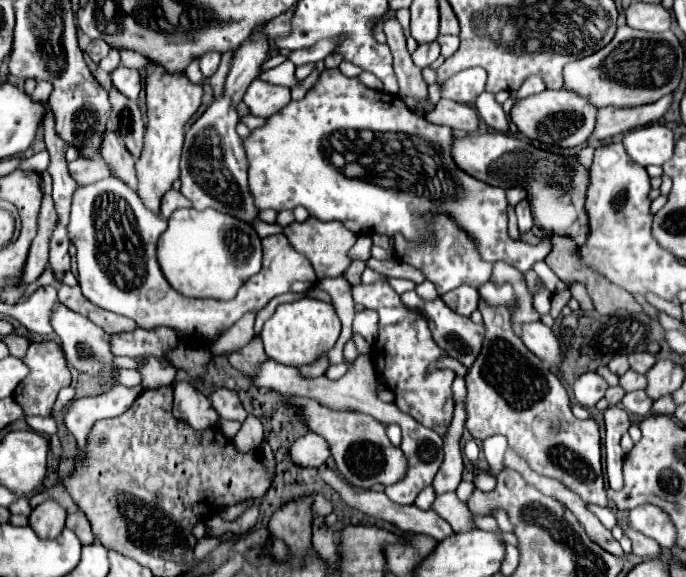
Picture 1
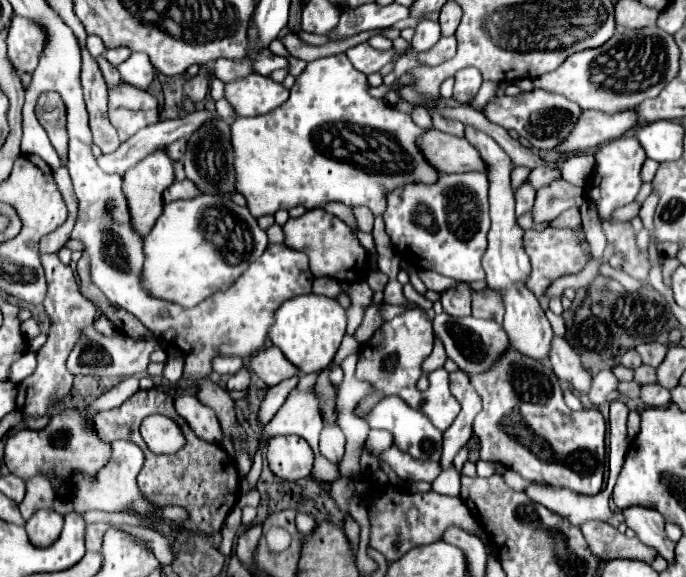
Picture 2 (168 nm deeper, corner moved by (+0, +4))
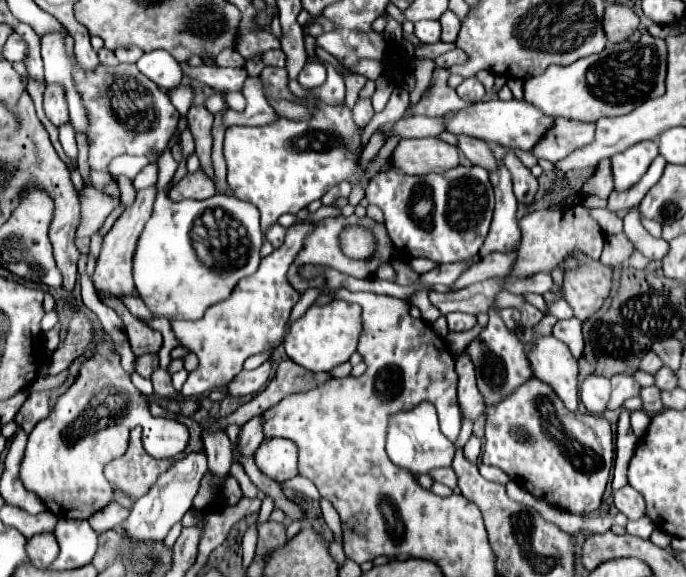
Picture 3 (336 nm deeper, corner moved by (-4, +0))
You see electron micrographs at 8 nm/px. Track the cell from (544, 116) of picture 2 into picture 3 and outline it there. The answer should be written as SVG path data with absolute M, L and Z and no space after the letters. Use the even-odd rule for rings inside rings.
M492 98L486 102L478 102L472 108L466 108L464 112L456 112L448 116L448 132L464 132L468 136L476 136L484 142L496 142L504 144L508 148L522 148L522 150L532 150L544 136L546 132L554 126L554 116L544 114L538 106L526 102L526 100L500 100Z

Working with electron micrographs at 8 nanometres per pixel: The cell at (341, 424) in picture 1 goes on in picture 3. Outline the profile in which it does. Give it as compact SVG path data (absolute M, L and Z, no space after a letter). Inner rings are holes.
M434 468L428 474L432 476L434 482L440 482L440 484L450 486L450 488L456 488L456 474L452 472L452 468Z

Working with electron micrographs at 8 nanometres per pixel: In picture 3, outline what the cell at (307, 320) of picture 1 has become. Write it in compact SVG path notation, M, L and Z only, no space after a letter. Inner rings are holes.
M332 300L324 306L314 304L296 322L292 322L290 332L284 338L284 350L290 360L312 372L328 372L334 366L348 362L348 358L356 352L360 330L360 306L344 300Z

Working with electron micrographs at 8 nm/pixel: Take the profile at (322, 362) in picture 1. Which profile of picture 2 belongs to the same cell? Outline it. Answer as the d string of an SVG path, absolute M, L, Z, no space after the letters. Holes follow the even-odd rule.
M288 378L288 380L266 390L262 404L260 404L260 410L258 410L258 416L256 416L258 424L268 424L272 420L272 416L278 412L278 408L288 398L288 394L296 388L296 384L298 384L298 378Z

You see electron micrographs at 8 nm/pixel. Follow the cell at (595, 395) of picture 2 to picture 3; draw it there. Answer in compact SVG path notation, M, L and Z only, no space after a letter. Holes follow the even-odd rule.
M616 374L616 376L610 378L610 382L612 382L612 394L610 394L610 400L608 400L608 406L606 406L608 410L620 408L626 398L640 394L640 386L628 374Z

